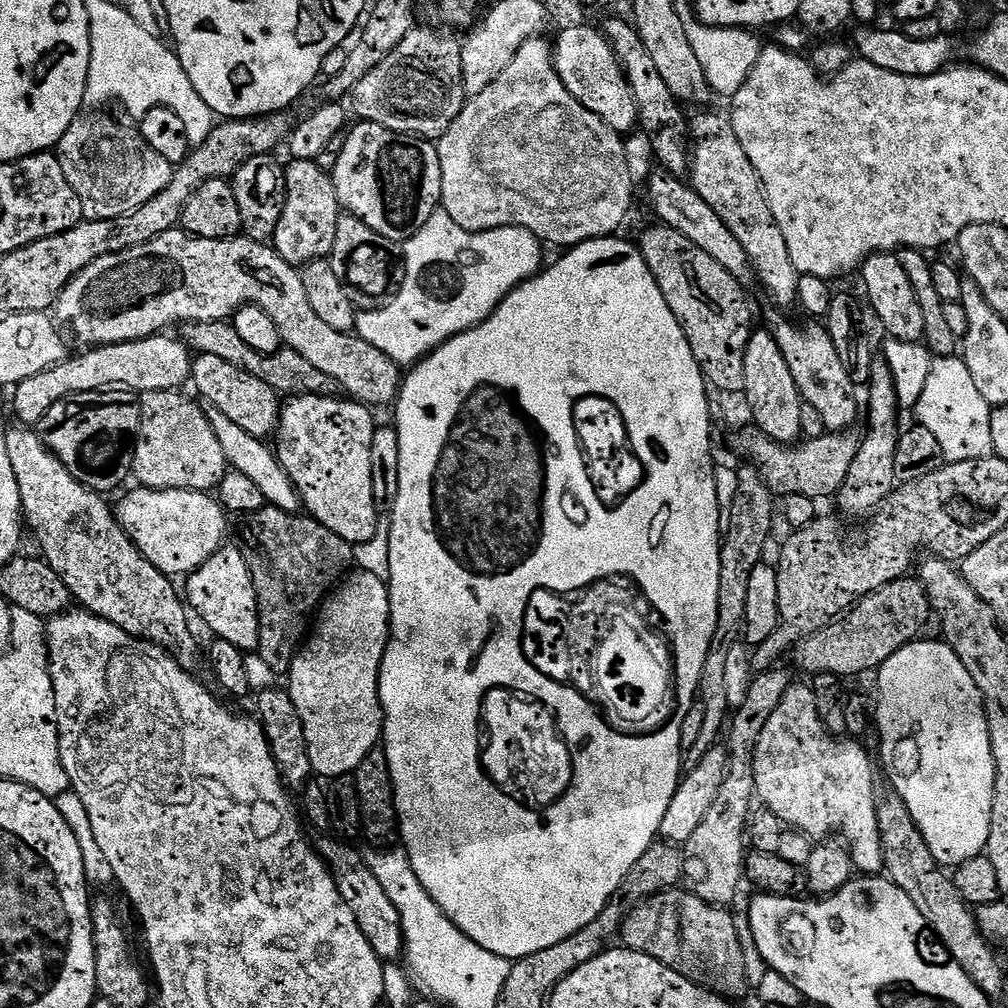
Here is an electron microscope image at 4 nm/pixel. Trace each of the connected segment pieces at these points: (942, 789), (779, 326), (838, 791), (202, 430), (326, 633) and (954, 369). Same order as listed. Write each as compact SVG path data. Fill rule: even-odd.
M917 638L902 646L878 669L874 724L880 727L880 760L888 775L891 791L906 802L910 818L922 830L930 854L942 866L955 866L981 855L990 838L990 822L994 806L994 754L984 712L982 694L974 686L974 678L962 666L962 658L943 639Z
M776 314L770 325L773 338L778 342L778 350L782 350L782 358L786 358L786 366L790 366L790 374L794 374L794 382L800 391L800 399L809 409L816 411L816 416L830 432L843 432L851 429L856 420L856 400L852 397L854 391L846 370L842 366L842 358L838 358L838 350L834 350L834 342L830 338L827 327L820 322L808 322L805 328L799 328L792 320L787 320L787 315Z
M793 683L790 690L778 702L778 710L770 714L762 738L752 761L754 762L754 786L759 803L778 814L780 821L789 829L802 832L809 838L828 838L839 834L847 840L852 849L852 863L860 874L880 874L884 872L884 855L880 845L876 801L876 772L872 760L856 738L837 738L829 732L818 714L814 694L807 683Z
M180 390L139 393L140 430L132 454L132 476L145 488L211 493L219 489L229 469L228 459L222 454L207 411L184 394Z
M349 571L321 603L314 627L297 651L292 669L286 673L286 691L298 710L312 771L317 777L335 778L355 773L362 758L381 743L380 667L388 645L391 617L386 581L369 572Z
M957 355L933 359L924 392L914 407L914 414L919 419L919 425L938 439L947 463L976 460L993 453L993 438L990 434L992 405L979 393L970 370Z

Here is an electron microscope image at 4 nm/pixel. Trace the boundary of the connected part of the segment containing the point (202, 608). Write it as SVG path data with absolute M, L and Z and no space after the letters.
M221 546L217 552L202 566L198 566L186 577L188 583L188 596L186 592L186 604L193 613L200 615L200 620L213 633L215 639L225 640L242 650L258 649L258 602L254 594L254 582L250 578L250 570L244 561L243 551L239 547L228 548Z

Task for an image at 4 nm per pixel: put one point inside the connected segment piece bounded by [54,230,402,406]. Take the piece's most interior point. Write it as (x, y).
(140, 292)

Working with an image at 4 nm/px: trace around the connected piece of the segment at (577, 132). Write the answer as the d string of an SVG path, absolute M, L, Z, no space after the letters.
M544 38L527 40L518 50L518 54L514 54L512 61L504 67L502 74L498 74L498 78L494 78L494 82L486 86L482 94L471 97L465 103L458 118L454 118L451 126L445 130L443 136L439 137L438 147L442 166L442 194L440 195L442 210L450 214L450 218L454 218L454 222L458 222L462 230L485 232L495 228L525 228L535 234L545 245L561 244L561 249L567 250L587 240L603 240L605 236L619 233L619 228L623 226L624 219L632 208L634 186L630 182L630 170L626 170L626 152L621 133L614 131L606 122L602 122L598 114L586 110L586 106L582 106L582 102L578 102L578 98L574 98L574 94L566 90L562 78L558 78L556 73L553 45L549 41L547 44Z

